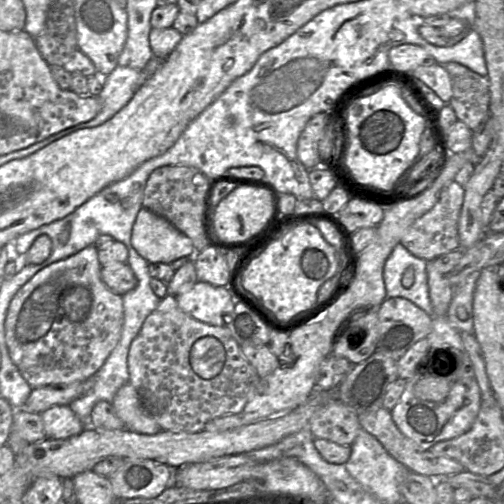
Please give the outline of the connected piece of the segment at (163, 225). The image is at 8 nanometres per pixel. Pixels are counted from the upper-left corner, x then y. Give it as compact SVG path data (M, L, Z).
M144 207L133 224L131 244L148 263L170 264L179 258L192 258L195 254L190 238L164 217Z

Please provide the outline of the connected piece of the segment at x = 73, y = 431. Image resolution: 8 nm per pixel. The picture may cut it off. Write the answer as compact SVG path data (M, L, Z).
M56 405L40 413L46 438L66 439L82 432L83 424L69 405Z

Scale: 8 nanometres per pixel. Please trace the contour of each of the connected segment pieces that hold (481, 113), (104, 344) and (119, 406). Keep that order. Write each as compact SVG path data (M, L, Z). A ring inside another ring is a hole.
M456 62L443 66L451 79L452 97L448 104L457 119L473 131L489 115L489 80Z
M96 245L87 246L37 272L12 298L4 323L5 343L12 362L32 389L89 379L118 343L124 318L122 296L106 287L101 279L101 268Z
M126 383L117 391L111 405L127 430L149 435L162 430L159 423L148 413L130 383Z

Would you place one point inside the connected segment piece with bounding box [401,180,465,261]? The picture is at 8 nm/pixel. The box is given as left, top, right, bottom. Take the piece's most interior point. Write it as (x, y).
(435, 233)

